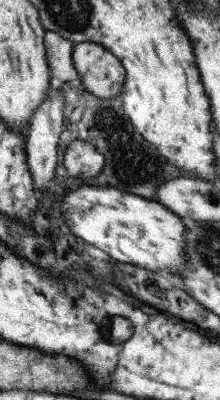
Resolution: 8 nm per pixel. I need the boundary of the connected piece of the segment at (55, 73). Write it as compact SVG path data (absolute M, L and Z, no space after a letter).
M45 30L43 34L45 61L50 68L52 80L58 84L78 77L77 70L71 61L71 50L74 43L62 38L58 33Z

